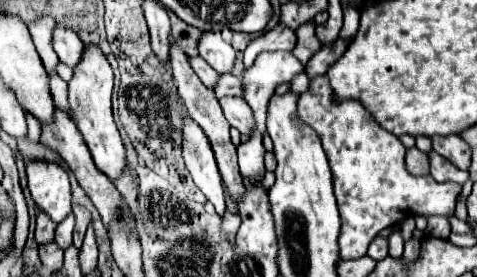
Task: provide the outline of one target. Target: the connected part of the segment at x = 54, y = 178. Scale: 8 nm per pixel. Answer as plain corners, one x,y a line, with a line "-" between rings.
26,159
24,163
32,199
54,219
54,223
60,223
72,211
68,173
54,161

